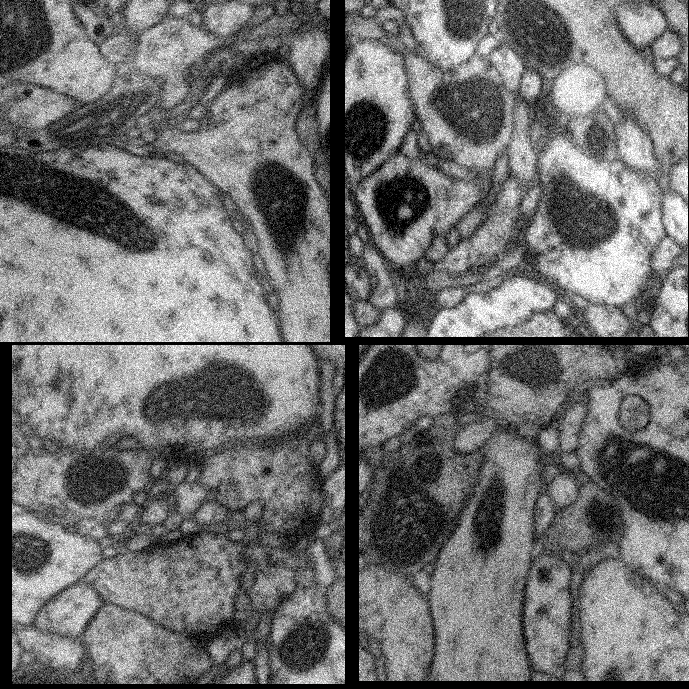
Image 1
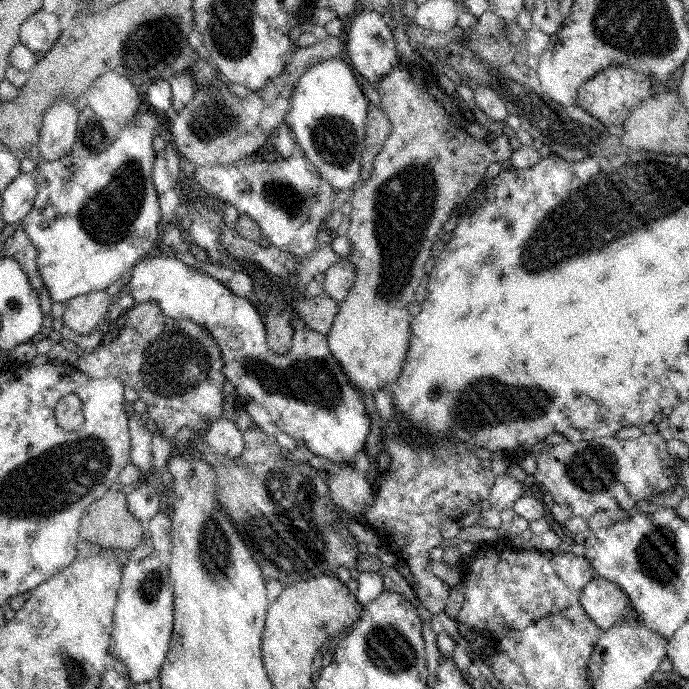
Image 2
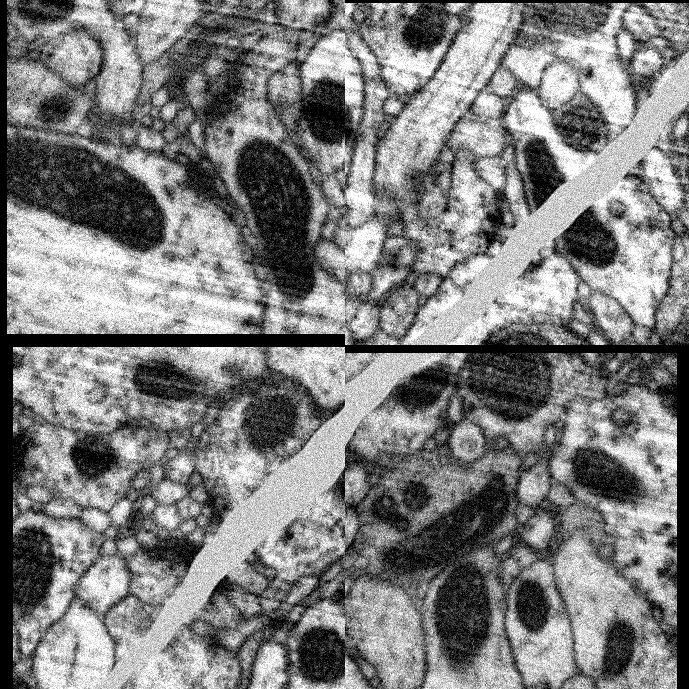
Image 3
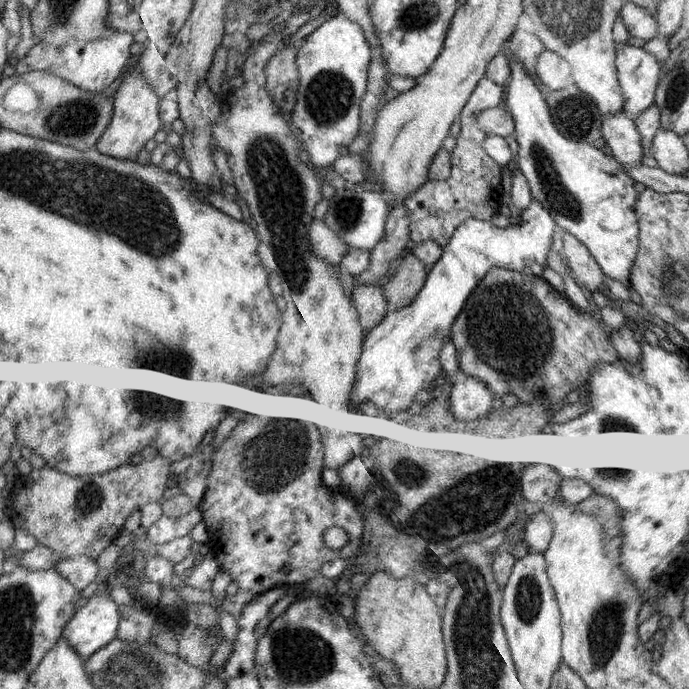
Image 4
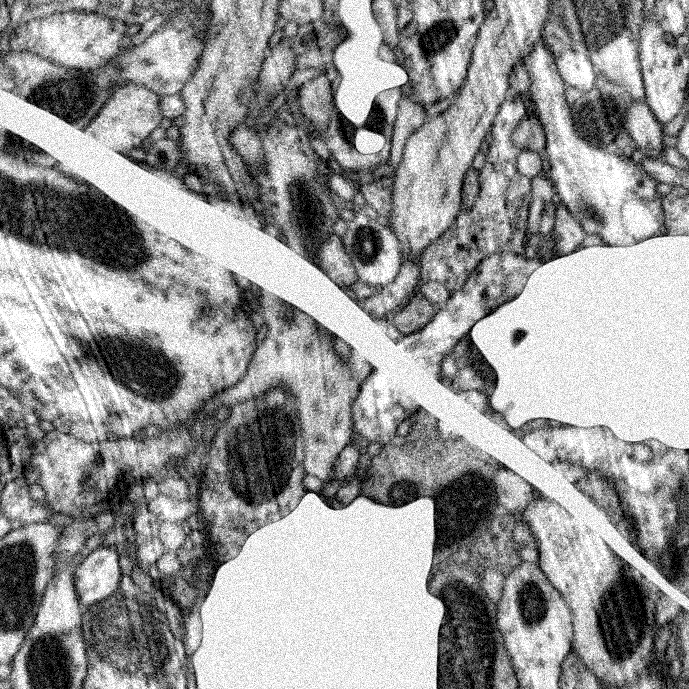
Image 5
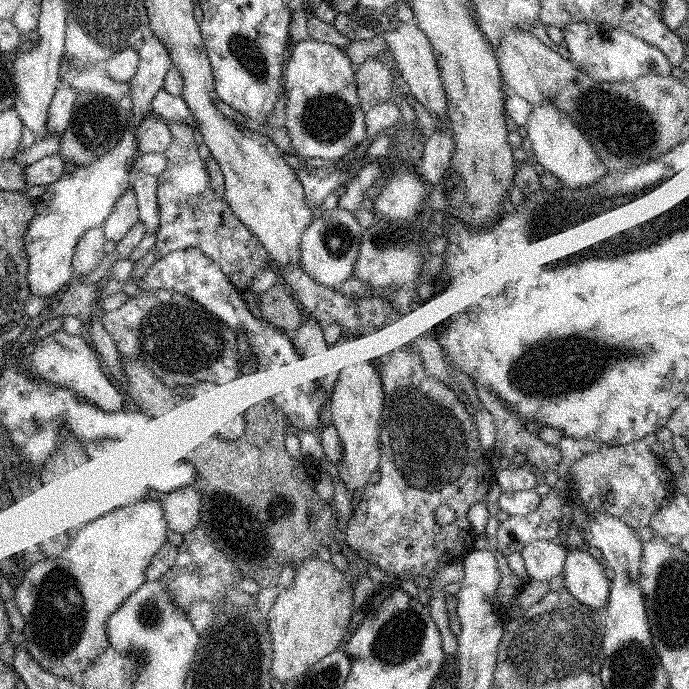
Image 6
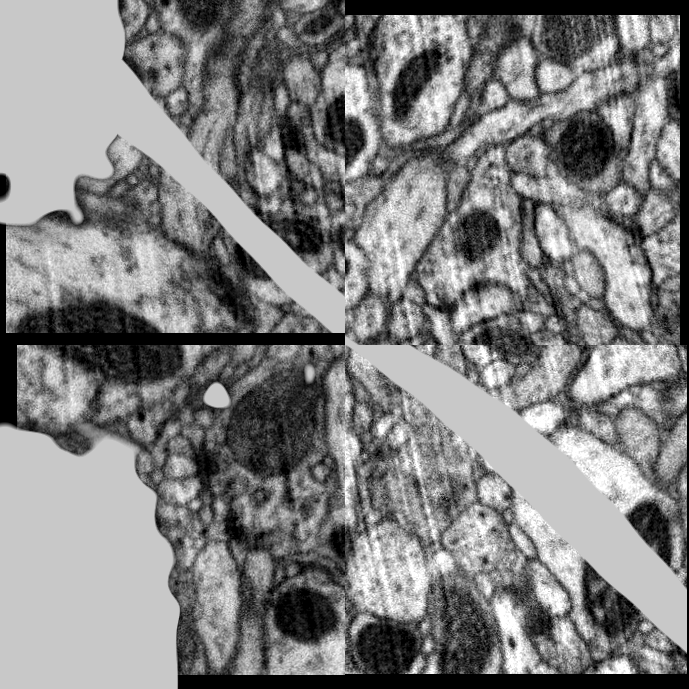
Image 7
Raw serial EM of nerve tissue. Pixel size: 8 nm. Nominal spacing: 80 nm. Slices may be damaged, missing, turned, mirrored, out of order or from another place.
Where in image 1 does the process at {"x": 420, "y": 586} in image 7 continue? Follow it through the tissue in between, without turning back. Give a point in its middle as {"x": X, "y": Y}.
{"x": 376, "y": 600}

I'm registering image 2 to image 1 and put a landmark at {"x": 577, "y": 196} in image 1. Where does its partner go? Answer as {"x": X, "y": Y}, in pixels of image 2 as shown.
{"x": 112, "y": 189}

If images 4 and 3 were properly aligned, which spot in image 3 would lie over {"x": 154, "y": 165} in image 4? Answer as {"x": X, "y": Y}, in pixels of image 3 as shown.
{"x": 137, "y": 154}

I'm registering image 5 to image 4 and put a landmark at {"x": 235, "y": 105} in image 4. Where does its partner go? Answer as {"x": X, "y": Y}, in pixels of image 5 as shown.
{"x": 271, "y": 131}

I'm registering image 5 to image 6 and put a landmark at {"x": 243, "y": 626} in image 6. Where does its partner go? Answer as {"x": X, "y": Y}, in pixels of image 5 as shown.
{"x": 451, "y": 604}

